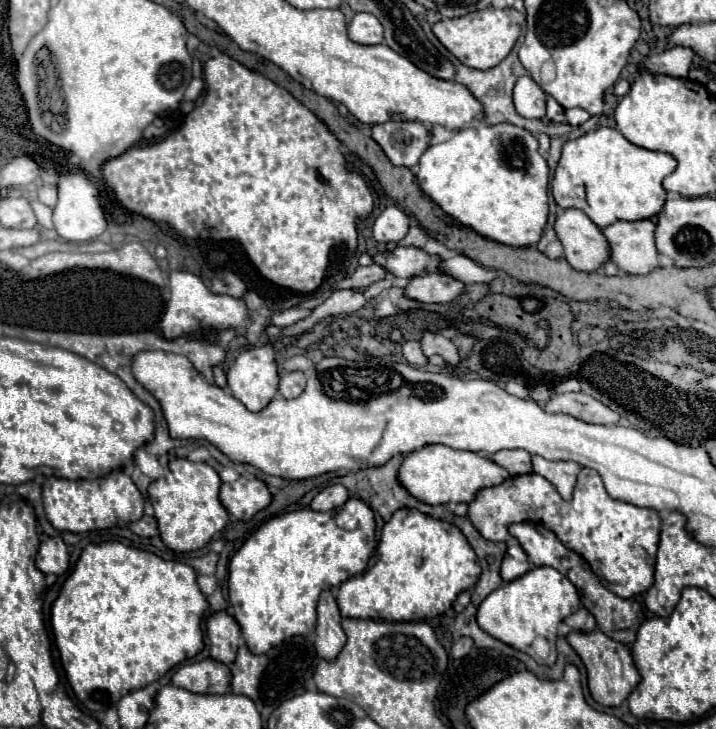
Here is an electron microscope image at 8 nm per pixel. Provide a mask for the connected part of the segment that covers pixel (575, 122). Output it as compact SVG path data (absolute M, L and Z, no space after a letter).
M581 108L566 110L565 115L567 116L567 124L572 126L580 126L590 118L590 114Z

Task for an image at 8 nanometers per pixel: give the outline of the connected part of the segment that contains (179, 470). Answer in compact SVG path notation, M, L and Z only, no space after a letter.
M179 458L169 462L161 478L153 480L147 488L149 502L155 510L155 518L161 540L175 552L193 552L209 544L215 532L221 532L229 520L227 510L219 502L219 474L203 462L189 462Z

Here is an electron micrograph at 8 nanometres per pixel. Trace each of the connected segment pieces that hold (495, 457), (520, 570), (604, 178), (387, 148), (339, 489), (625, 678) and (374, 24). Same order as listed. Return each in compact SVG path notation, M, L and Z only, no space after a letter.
M499 450L495 454L489 454L489 458L503 466L511 476L519 476L519 474L529 474L531 472L531 454L525 450Z
M509 544L505 558L503 558L503 564L501 564L503 582L511 582L529 570L531 570L531 564L529 564L529 558L523 552L523 548L519 544Z
M595 128L565 142L551 190L561 208L579 208L593 224L605 228L617 220L645 220L657 216L667 198L661 182L675 166L677 162L671 154L639 148L617 128Z
M389 120L383 124L375 124L371 132L373 140L383 148L383 152L395 166L415 166L421 154L431 144L429 128L419 120Z
M333 484L333 486L323 488L323 490L313 498L311 510L327 512L327 510L333 510L333 508L343 506L347 500L349 500L349 490L347 490L343 484Z
M601 630L595 632L569 632L567 640L571 648L581 656L585 668L587 668L587 678L589 678L589 692L595 702L603 706L619 706L631 690L641 682L641 676L633 664L631 652L627 648L621 648L623 644L611 640L605 636Z
M355 14L349 24L349 38L357 44L381 44L383 26L373 14Z

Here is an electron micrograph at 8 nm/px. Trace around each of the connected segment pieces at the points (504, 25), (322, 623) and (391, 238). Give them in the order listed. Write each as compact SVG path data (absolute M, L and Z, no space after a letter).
M507 8L507 10L483 10L483 12L469 12L467 16L461 18L445 18L439 20L433 26L433 34L439 38L439 42L455 54L463 64L477 68L477 70L487 70L497 66L513 48L513 44L519 38L519 24L517 24L517 12Z
M331 590L321 592L317 604L317 628L315 628L315 650L323 660L335 660L341 652L347 636L341 628L341 614Z
M387 206L373 224L377 242L399 242L409 230L409 218L399 206Z

